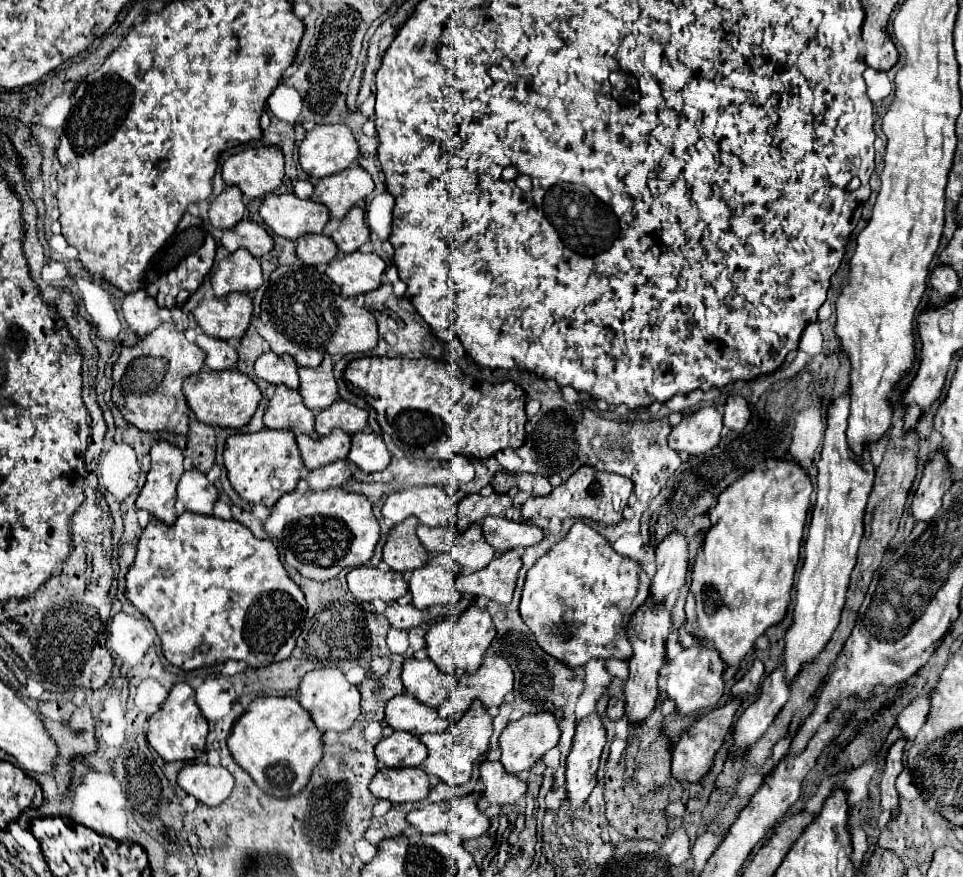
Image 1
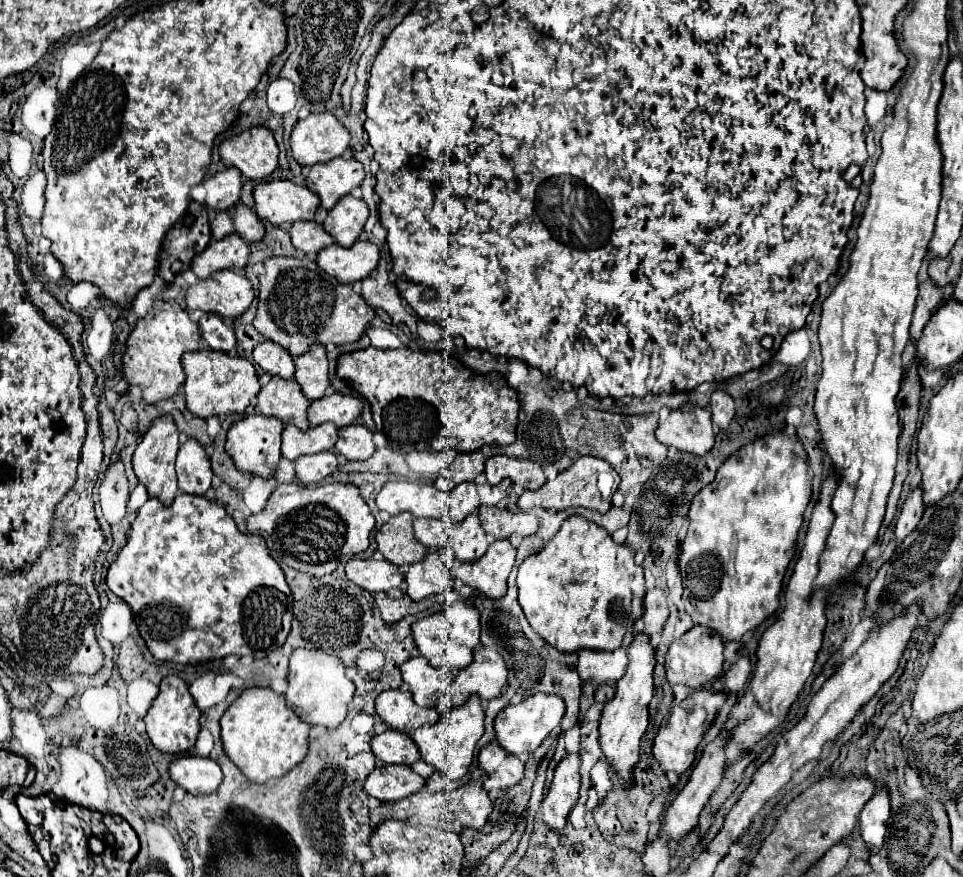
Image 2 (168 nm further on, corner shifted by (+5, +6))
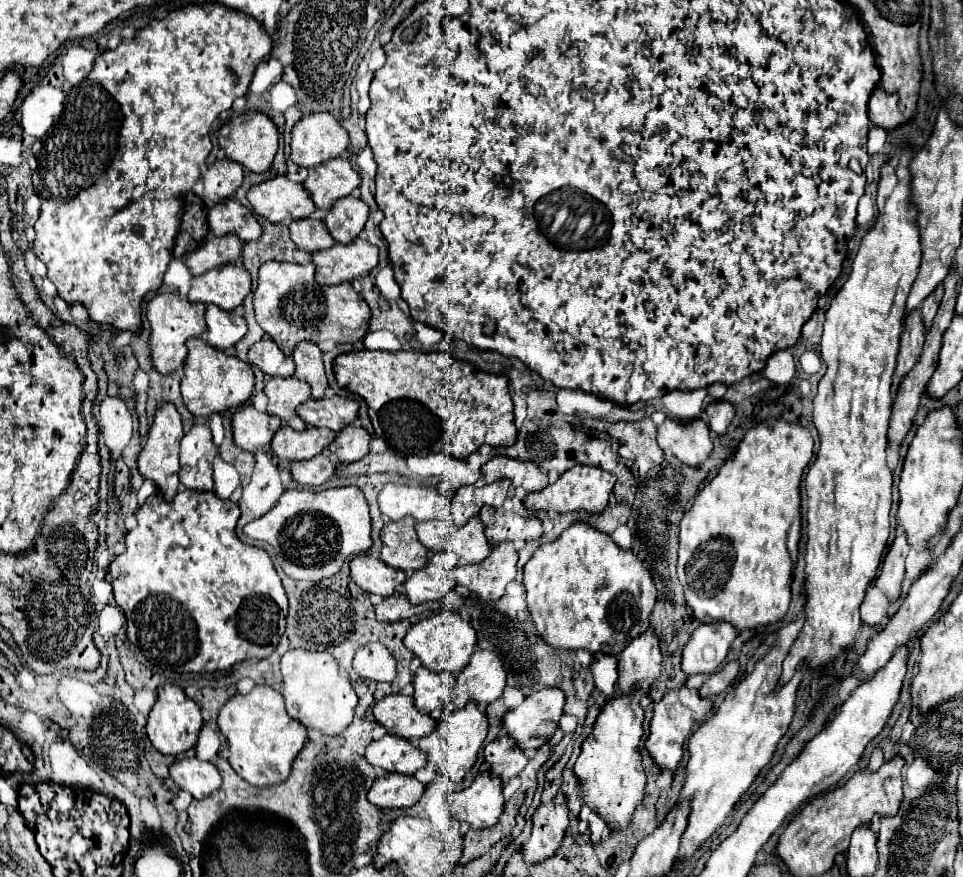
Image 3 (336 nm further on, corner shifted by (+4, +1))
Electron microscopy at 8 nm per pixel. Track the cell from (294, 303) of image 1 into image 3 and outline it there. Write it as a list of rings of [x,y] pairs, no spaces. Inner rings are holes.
[[[267,262],[259,268],[257,290],[253,296],[255,316],[259,326],[275,340],[283,354],[291,356],[299,340],[323,342],[333,340],[357,342],[369,330],[371,310],[367,302],[353,290],[351,284],[341,282],[335,286],[319,286],[313,278],[315,266],[289,264],[289,262]]]

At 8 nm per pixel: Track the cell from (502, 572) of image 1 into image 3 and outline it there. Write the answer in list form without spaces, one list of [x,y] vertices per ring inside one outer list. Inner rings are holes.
[[[511,542],[497,544],[481,564],[469,564],[457,568],[457,582],[467,586],[481,600],[499,600],[505,594],[505,586],[515,580],[517,552]]]

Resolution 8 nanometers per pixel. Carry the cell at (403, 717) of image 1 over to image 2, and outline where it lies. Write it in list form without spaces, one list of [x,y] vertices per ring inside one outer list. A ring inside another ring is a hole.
[[[400,689],[382,691],[376,697],[376,713],[380,719],[398,731],[412,735],[424,723],[436,723],[438,715],[430,707],[420,707],[414,703],[410,693],[402,693]]]

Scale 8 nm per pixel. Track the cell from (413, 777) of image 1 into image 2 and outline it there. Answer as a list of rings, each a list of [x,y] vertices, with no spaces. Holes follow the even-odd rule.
[[[378,765],[366,779],[366,793],[380,801],[398,801],[424,787],[424,777],[404,765]]]

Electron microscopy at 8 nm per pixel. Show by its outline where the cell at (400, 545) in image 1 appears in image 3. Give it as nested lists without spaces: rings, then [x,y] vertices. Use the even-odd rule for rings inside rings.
[[[411,516],[389,522],[381,530],[381,560],[407,574],[427,564],[427,548],[417,540],[415,520]]]

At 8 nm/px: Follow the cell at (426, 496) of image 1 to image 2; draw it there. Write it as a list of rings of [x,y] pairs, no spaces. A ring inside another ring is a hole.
[[[388,481],[376,495],[380,511],[398,515],[402,511],[412,513],[416,518],[440,519],[449,514],[450,495],[436,485],[418,481]]]

